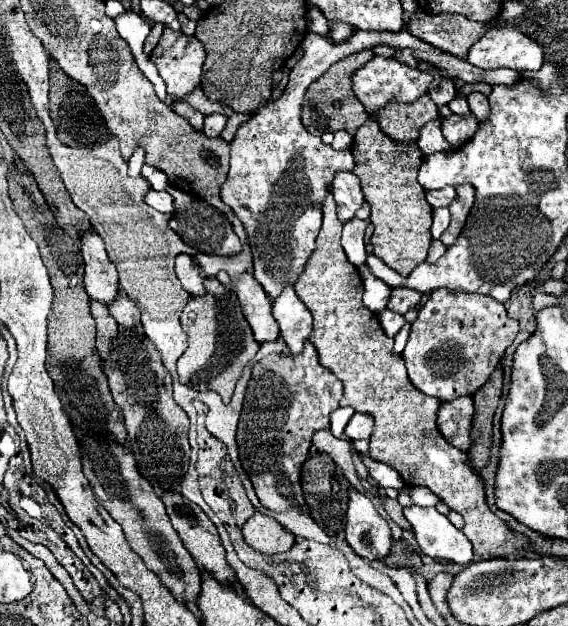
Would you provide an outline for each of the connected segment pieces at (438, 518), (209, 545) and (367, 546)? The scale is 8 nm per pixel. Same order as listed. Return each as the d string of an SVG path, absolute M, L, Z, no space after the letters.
M408 506L404 508L404 518L410 522L420 552L426 556L452 560L460 566L472 562L474 555L468 538L435 507Z
M164 492L162 502L164 502L164 506L166 506L166 514L168 514L168 518L170 518L174 530L176 530L178 536L182 538L186 550L192 554L194 562L196 562L200 568L208 570L214 578L218 578L218 582L222 582L222 584L234 584L234 582L236 582L236 576L232 576L230 568L226 566L226 556L224 556L226 552L224 552L222 544L220 544L218 532L216 532L214 524L208 520L208 516L206 516L194 502L186 500L186 498L184 498L182 494L178 494L178 492Z
M352 490L346 512L346 542L366 560L384 560L392 548L388 522L376 512L370 498Z

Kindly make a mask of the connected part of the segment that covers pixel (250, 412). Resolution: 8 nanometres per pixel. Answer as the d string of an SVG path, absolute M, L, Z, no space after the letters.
M308 342L300 356L270 354L252 368L252 380L244 398L238 424L238 452L244 472L250 476L260 504L274 512L306 508L300 468L308 458L310 438L318 430L328 430L328 416L338 408L342 384L322 368L318 352Z

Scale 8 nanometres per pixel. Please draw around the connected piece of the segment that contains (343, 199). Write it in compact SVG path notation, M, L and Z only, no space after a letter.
M338 172L332 180L332 194L338 204L338 220L342 224L350 222L358 208L364 204L364 196L358 178L352 172Z

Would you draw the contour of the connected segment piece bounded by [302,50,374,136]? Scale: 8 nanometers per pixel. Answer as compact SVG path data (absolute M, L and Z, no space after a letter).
M362 50L356 54L346 56L344 60L332 64L332 68L328 68L328 72L324 72L316 82L312 82L306 90L304 96L304 104L302 104L302 124L306 126L306 130L314 136L322 136L324 132L338 132L338 130L346 130L348 134L356 134L356 130L370 118L368 112L364 110L364 106L360 104L360 100L356 100L354 92L352 92L352 72L360 66L364 66L364 62L370 60L374 52L372 50Z

